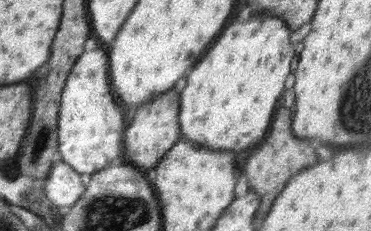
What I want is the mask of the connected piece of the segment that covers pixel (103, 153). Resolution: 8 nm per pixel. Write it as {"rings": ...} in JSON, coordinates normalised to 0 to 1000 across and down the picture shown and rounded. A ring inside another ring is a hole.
{"rings":[[[275,212],[232,221],[232,247],[210,264],[210,299],[189,320],[178,420],[167,433],[167,701],[216,753],[272,745],[334,636],[334,459],[313,446],[291,351],[291,251]]]}

